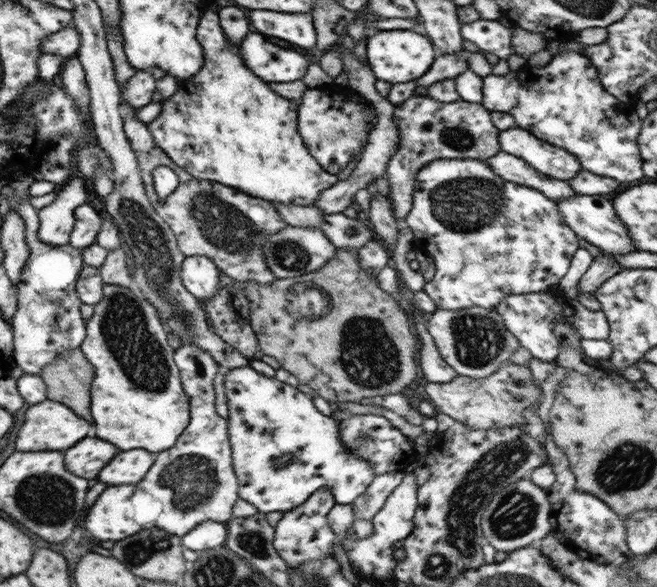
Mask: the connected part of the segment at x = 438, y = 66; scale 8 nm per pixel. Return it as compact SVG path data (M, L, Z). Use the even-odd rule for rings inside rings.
M462 49L456 54L448 54L448 56L440 56L436 58L436 62L432 64L430 70L416 79L417 86L432 86L441 80L454 78L457 74L469 69L468 57L470 51Z

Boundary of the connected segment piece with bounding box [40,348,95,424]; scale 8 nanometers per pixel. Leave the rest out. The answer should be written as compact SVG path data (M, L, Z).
M79 349L59 354L55 362L47 364L40 376L47 386L47 398L66 404L80 418L94 424L90 416L90 386L95 368Z

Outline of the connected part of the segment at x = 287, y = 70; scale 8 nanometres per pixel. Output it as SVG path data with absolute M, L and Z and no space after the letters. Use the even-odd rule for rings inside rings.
M252 30L240 42L243 63L264 82L294 82L304 78L311 63L306 54L280 48Z

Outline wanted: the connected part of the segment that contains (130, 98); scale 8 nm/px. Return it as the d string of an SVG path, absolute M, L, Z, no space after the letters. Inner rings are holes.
M135 69L135 73L120 87L122 102L126 101L134 109L140 109L154 100L157 80L146 69Z

